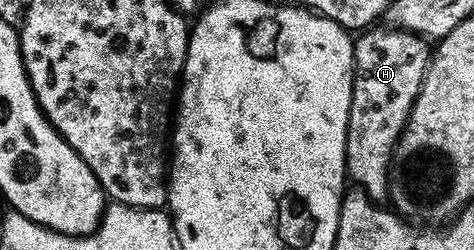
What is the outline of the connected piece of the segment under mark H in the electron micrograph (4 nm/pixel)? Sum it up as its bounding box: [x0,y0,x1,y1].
[347,25,433,201]

